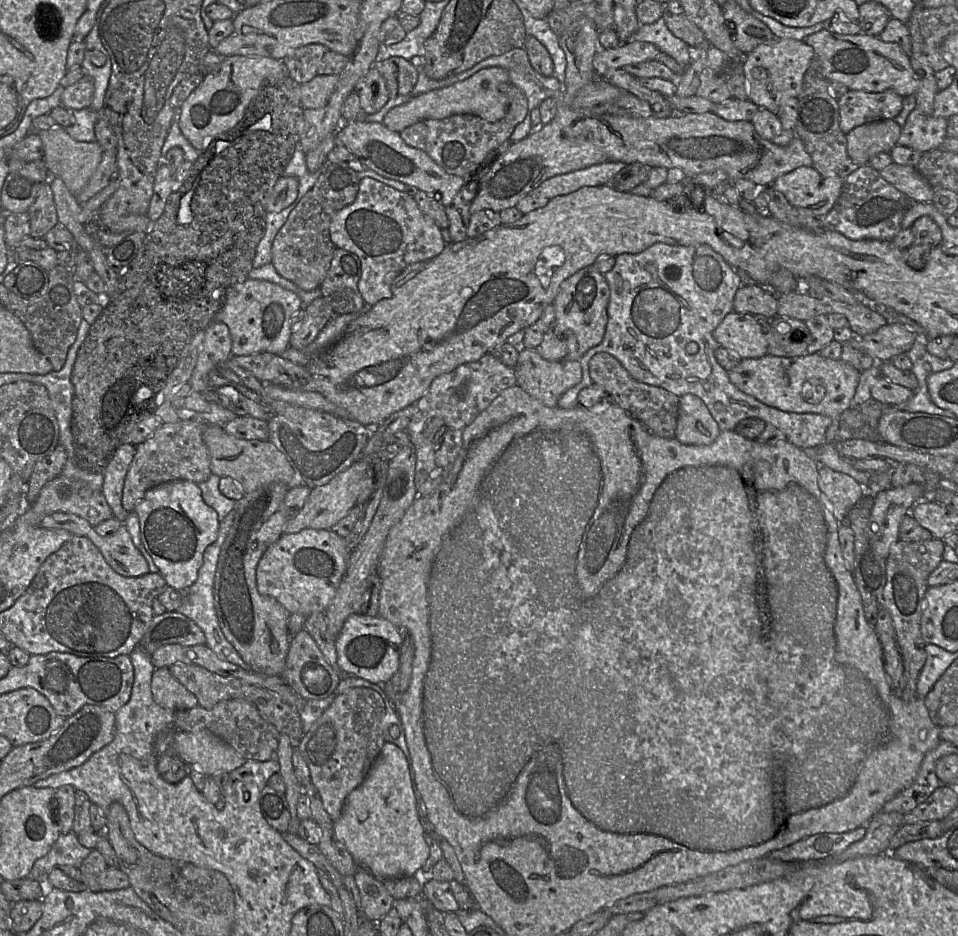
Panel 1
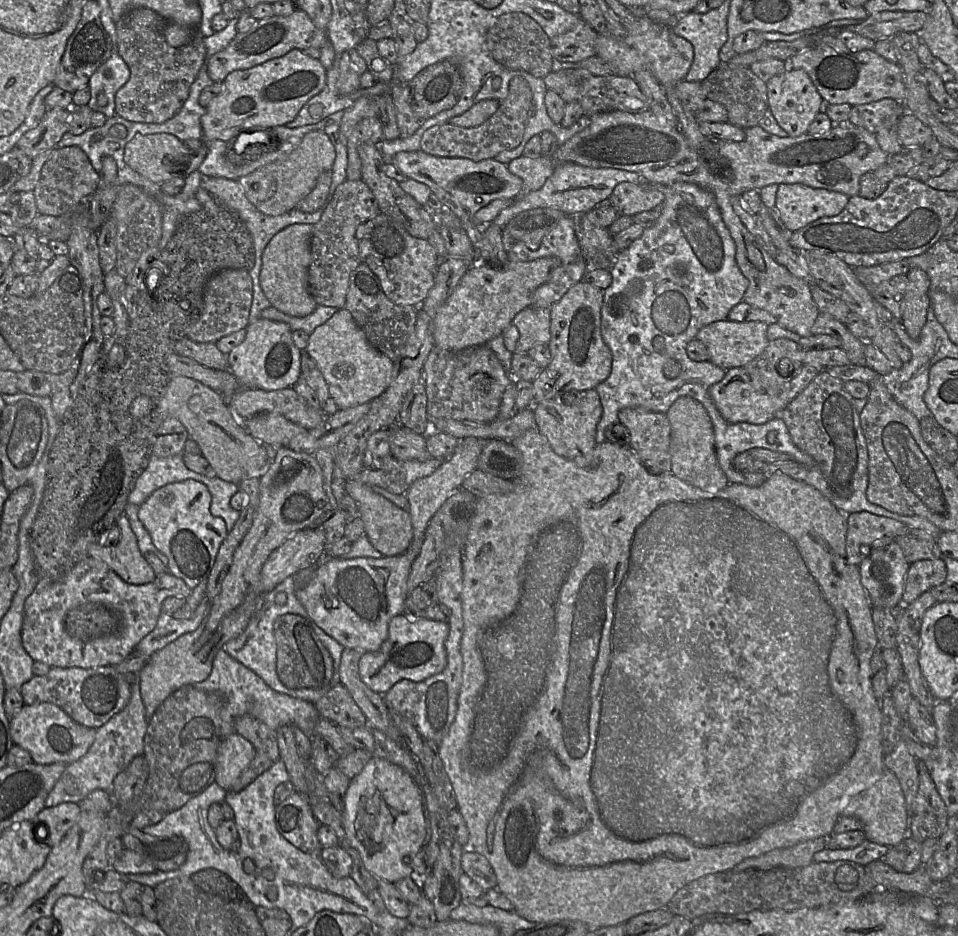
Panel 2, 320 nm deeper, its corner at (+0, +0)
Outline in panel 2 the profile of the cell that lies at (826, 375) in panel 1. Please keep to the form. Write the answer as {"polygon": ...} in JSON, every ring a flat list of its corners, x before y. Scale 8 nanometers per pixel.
{"polygon":[[744,367,726,370,724,378,709,388,709,394,721,416,729,423,762,424,779,417,779,413,790,403,787,387,778,395,770,395,753,383]]}

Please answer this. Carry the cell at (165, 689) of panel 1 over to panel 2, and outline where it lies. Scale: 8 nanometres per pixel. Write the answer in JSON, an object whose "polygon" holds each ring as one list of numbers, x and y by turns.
{"polygon":[[49,702,25,704,10,718,13,743,26,749,33,762,43,765,57,762,70,764,78,760,93,744,96,729,77,723,59,706]]}

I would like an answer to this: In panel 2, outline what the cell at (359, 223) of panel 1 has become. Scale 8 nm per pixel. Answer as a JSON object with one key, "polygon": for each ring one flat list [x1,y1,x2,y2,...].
{"polygon":[[381,212,357,228,356,238,361,261,378,277,389,300,400,306,423,304,437,273,437,253,427,240,411,236,401,224]]}

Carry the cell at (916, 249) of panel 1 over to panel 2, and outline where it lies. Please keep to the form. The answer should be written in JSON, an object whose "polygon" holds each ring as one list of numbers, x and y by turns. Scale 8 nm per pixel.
{"polygon":[[918,267,911,268,906,274,908,288,901,305,901,322,912,339,918,339,927,320,930,306,929,275]]}

